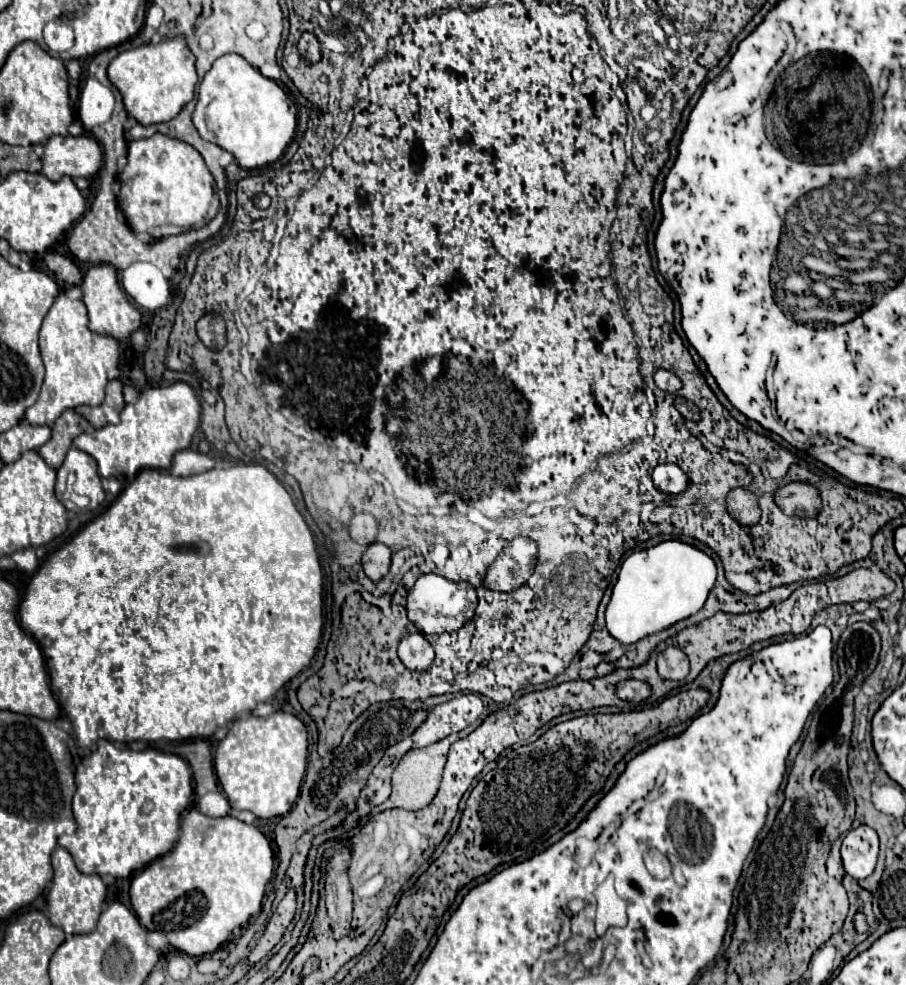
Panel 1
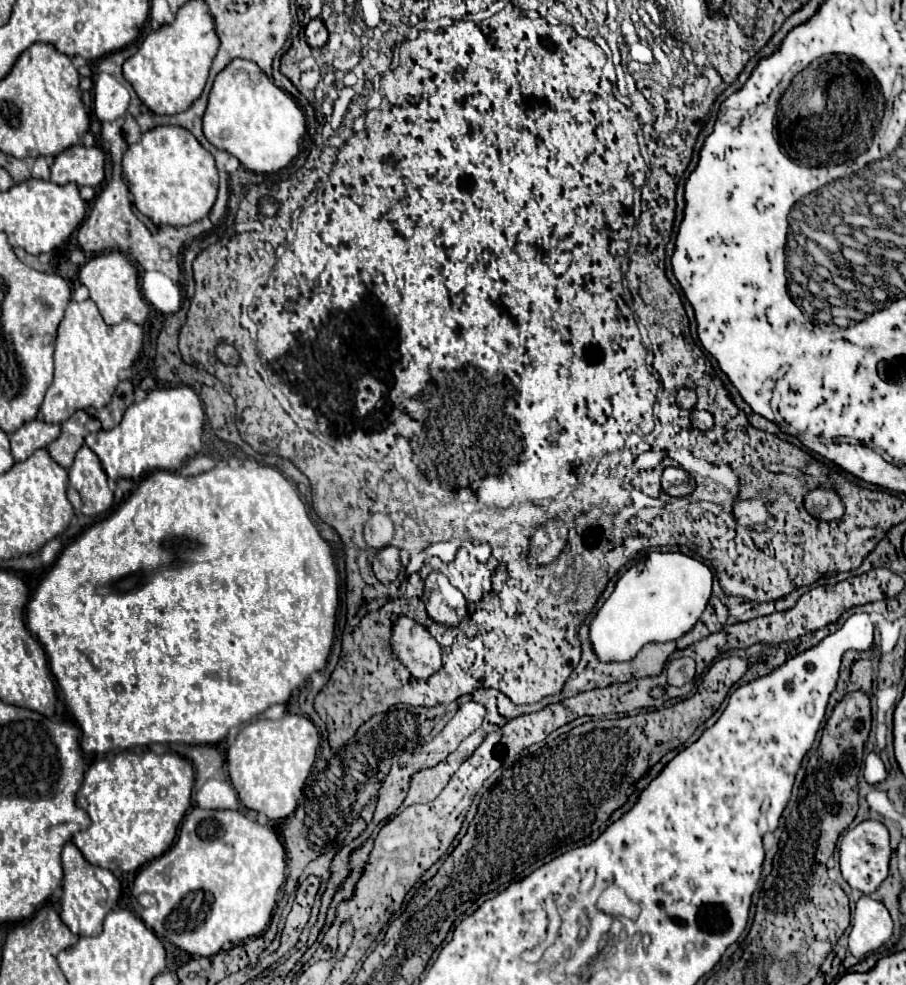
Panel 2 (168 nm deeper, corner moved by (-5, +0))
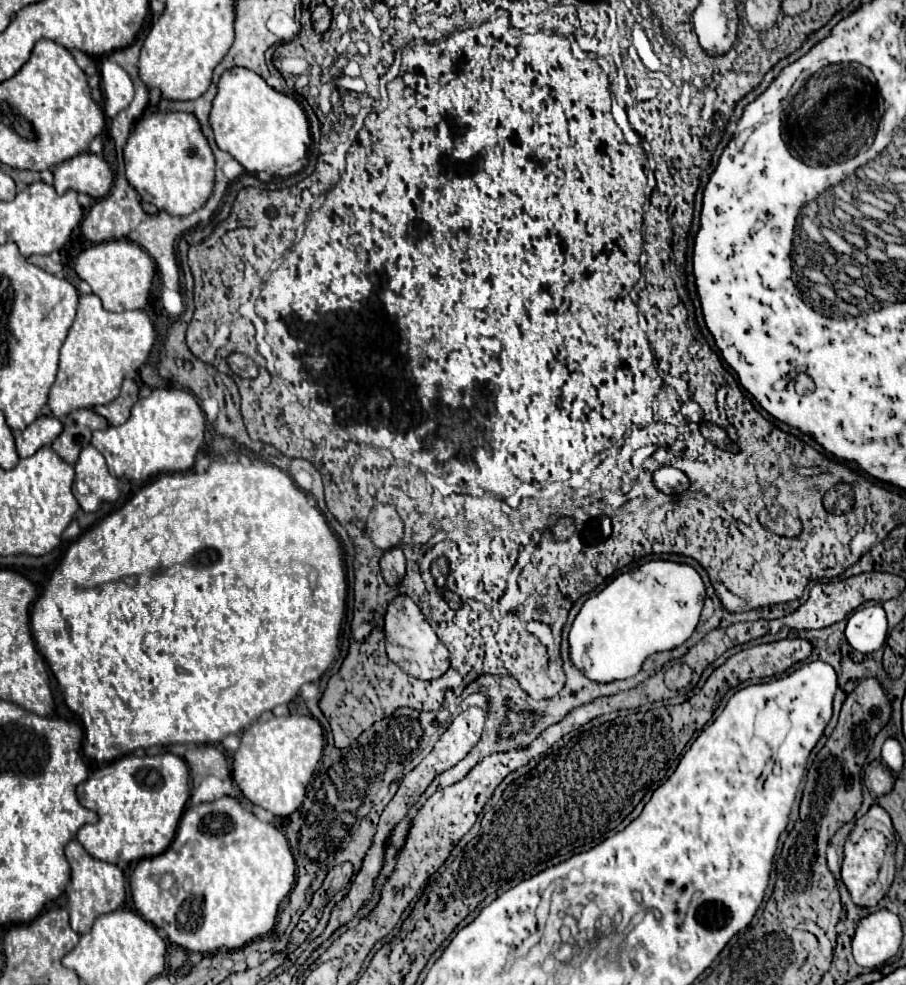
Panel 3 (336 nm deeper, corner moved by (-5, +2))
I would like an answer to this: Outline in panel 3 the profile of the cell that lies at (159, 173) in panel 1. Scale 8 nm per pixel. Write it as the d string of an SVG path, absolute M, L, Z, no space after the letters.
M153 112L145 114L133 134L129 136L125 144L125 170L127 170L127 180L129 184L141 194L143 202L155 204L159 210L165 210L173 216L185 216L191 214L193 210L201 208L211 190L213 190L213 180L215 180L215 158L207 138L201 132L199 120L189 114L189 112Z

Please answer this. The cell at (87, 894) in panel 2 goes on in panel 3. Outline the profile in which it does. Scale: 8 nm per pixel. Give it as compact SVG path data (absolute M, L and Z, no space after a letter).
M71 840L67 844L65 856L71 864L71 880L66 889L69 924L77 934L85 934L91 930L97 916L113 912L123 904L126 897L127 879L119 866L95 860L93 856L87 854L87 850L77 840Z

